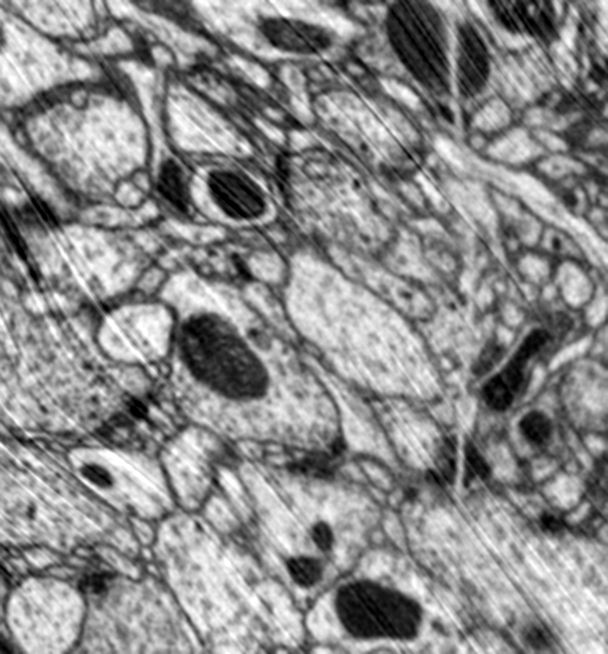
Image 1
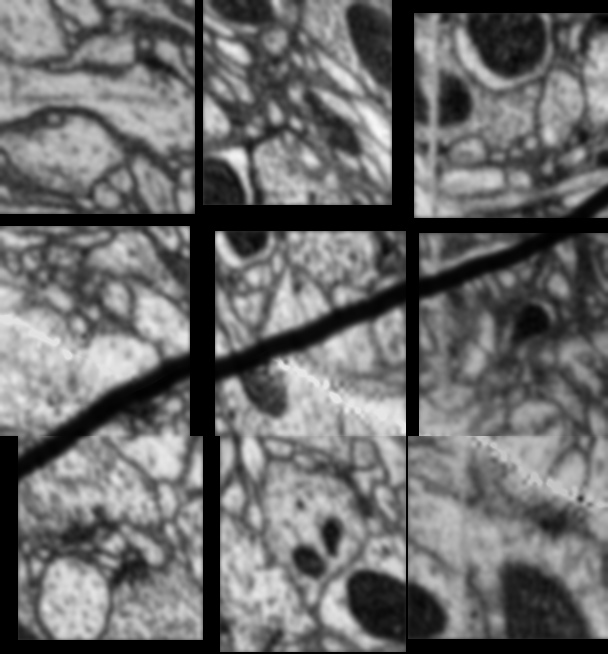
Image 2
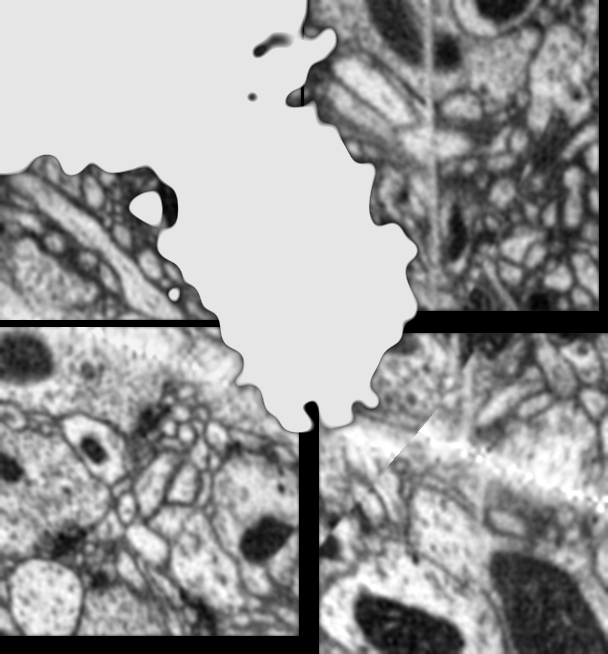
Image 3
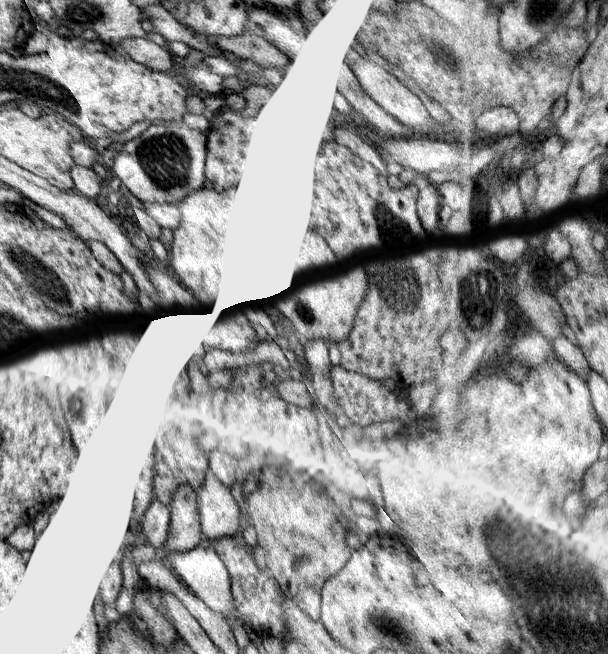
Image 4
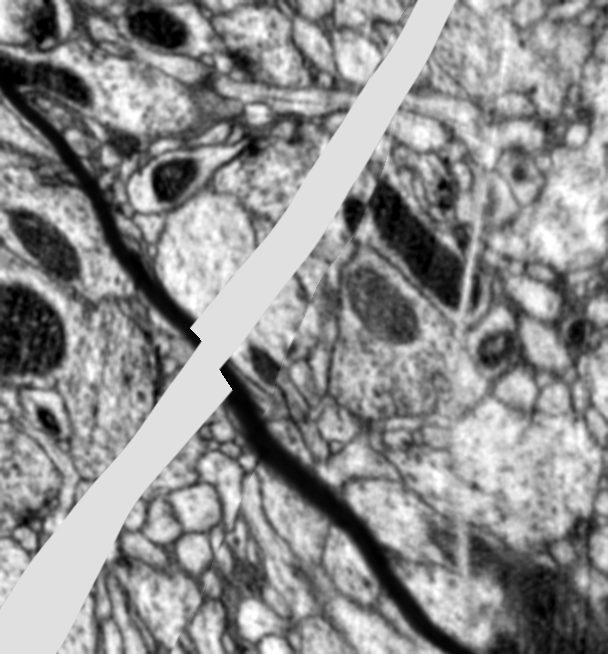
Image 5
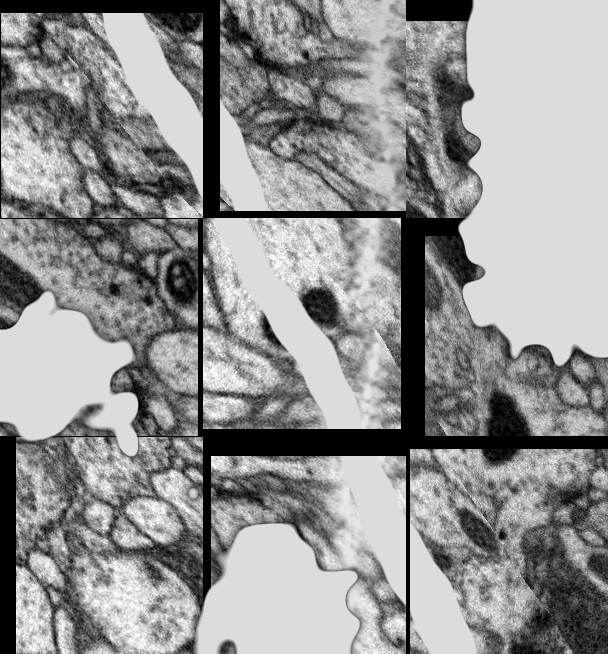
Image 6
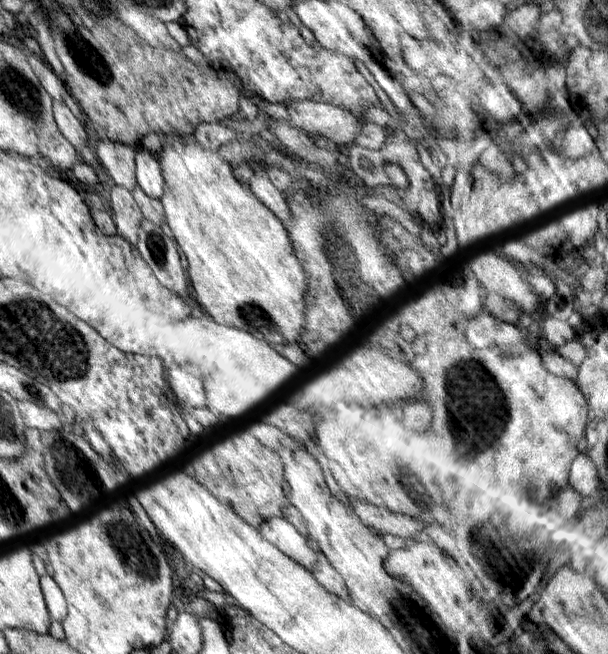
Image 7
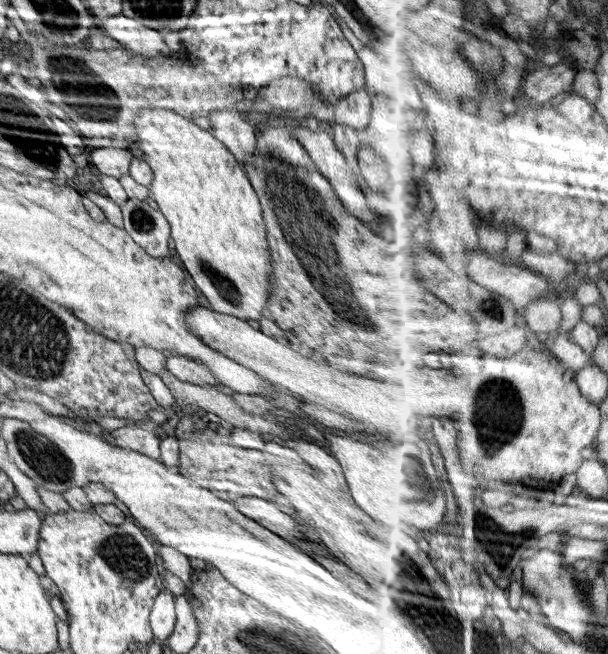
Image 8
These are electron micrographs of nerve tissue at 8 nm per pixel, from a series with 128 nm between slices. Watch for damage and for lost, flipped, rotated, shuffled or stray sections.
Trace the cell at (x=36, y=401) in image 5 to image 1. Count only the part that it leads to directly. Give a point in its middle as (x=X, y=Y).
(x=128, y=482)

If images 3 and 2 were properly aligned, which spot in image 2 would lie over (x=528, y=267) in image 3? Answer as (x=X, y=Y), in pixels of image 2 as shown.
(x=527, y=273)

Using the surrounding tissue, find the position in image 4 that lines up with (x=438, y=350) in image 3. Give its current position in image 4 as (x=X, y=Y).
(x=440, y=299)

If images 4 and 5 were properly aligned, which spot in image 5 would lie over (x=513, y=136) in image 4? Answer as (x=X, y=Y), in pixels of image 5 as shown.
(x=532, y=128)

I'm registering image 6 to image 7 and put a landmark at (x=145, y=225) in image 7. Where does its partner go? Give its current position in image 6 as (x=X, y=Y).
(x=160, y=239)

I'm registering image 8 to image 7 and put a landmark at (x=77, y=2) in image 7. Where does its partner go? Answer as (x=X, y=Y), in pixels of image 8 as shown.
(x=83, y=42)

